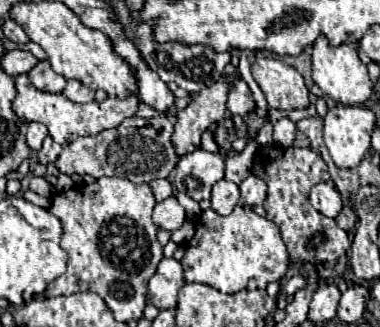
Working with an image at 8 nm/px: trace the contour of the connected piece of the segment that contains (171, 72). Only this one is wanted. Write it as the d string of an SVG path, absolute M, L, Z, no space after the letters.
M144 22L138 26L136 30L138 38L140 38L140 52L146 58L148 66L160 76L160 80L164 82L176 82L180 88L188 90L190 94L198 94L202 88L212 86L224 72L224 66L230 62L230 54L216 54L214 50L208 50L206 46L184 46L184 44L176 44L176 42L168 42L168 44L158 44L152 42L152 24Z

